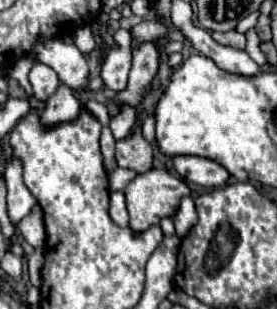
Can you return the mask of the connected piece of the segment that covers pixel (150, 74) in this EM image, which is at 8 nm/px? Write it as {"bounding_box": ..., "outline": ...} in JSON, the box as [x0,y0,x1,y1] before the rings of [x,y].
{"bounding_box":[115,44,161,106],"outline":[[[143,44],[139,48],[133,48],[133,68],[129,72],[129,84],[123,92],[117,92],[115,104],[127,102],[131,106],[139,106],[145,94],[151,92],[151,84],[159,72],[159,66],[161,54],[157,46]]]}

